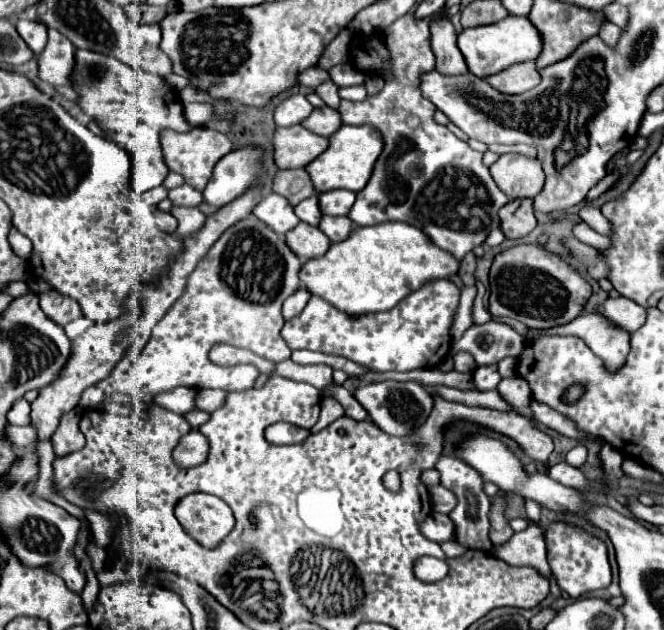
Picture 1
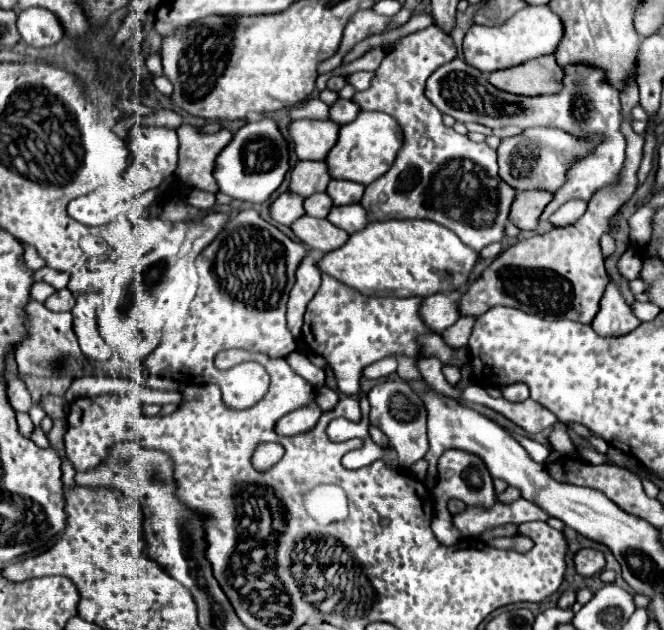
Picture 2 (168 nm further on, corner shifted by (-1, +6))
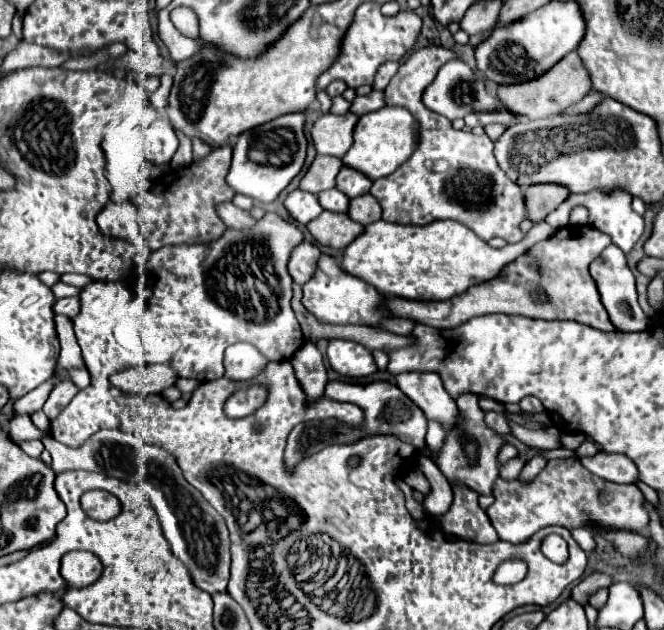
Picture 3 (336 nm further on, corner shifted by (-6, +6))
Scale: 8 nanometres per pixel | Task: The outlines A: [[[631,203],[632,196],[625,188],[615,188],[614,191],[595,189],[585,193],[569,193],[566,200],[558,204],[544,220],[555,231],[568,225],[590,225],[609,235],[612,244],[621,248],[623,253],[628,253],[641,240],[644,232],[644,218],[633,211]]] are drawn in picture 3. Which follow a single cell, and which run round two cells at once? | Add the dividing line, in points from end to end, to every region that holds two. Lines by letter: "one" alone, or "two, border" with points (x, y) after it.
A: two, border (568, 224), (569, 213), (576, 205), (582, 205), (588, 212), (588, 224)

